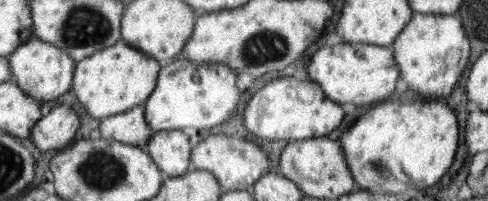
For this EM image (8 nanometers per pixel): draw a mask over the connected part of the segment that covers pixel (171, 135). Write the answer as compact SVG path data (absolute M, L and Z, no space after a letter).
M181 130L157 131L144 149L168 177L184 175L189 168L191 144Z

